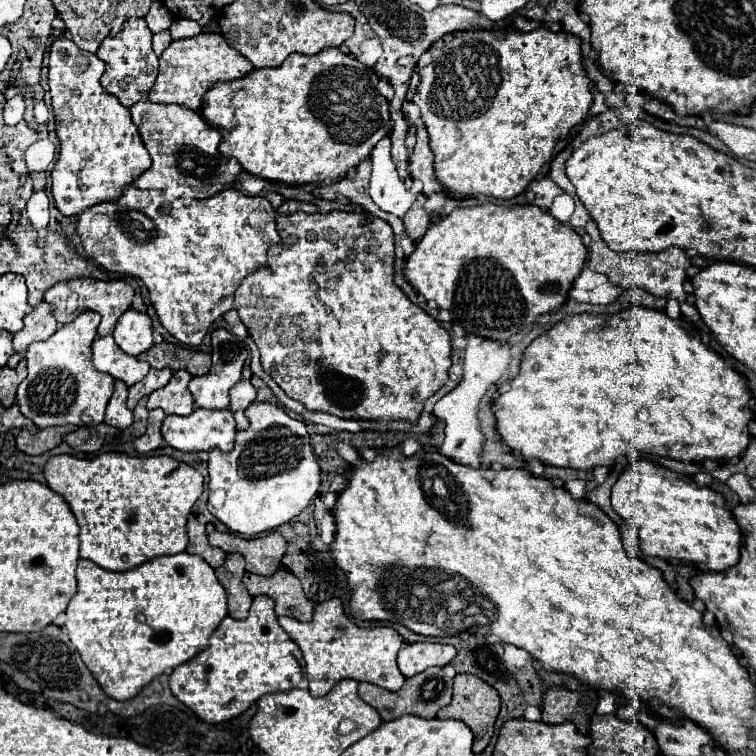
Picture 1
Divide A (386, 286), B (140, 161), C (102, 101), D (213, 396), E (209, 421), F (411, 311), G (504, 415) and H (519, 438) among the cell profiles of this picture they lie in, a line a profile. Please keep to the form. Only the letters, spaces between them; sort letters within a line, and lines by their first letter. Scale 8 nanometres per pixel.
A F
B C
D
E
G H

